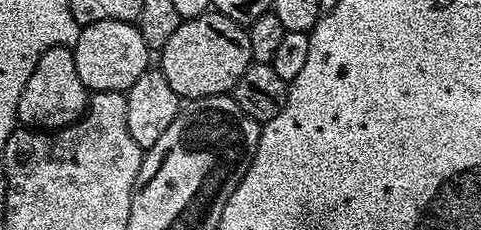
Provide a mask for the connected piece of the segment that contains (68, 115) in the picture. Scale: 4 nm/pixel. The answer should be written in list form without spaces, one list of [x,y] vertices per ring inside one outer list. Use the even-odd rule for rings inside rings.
[[[60,45],[45,52],[41,61],[37,61],[33,73],[29,73],[29,81],[25,81],[25,89],[21,89],[17,105],[18,122],[27,129],[57,131],[82,119],[88,102],[89,92],[77,73],[74,50]]]

